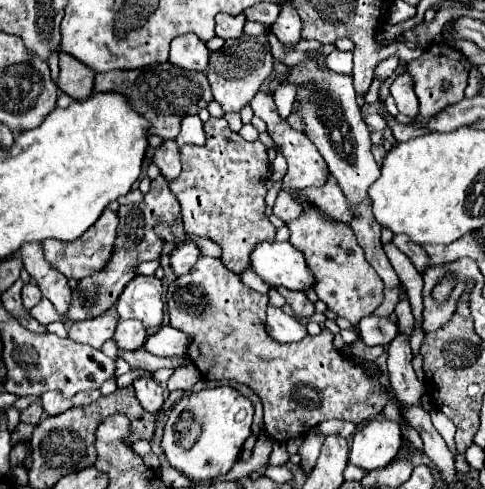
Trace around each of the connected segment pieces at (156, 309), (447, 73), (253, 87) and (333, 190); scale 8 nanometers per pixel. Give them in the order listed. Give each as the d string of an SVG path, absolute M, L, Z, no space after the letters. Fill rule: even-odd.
M135 276L117 300L121 318L139 318L145 328L155 328L163 320L163 282L157 276Z
M433 44L423 52L423 56L419 56L419 60L409 62L407 70L415 80L415 92L417 92L417 98L421 102L421 114L417 114L411 124L423 128L423 122L427 122L427 118L433 118L435 114L439 114L439 110L455 104L463 98L463 90L467 86L469 60L459 50L449 50L449 44ZM443 80L451 82L449 92L443 92L443 88L441 88Z
M243 34L241 38L227 40L223 48L211 52L207 66L207 78L213 88L215 102L219 102L225 112L239 112L243 106L251 102L251 98L259 92L261 84L271 76L271 68L273 68L273 56L265 34L259 36Z
M329 174L327 182L321 188L307 188L303 190L303 194L299 194L299 198L307 198L309 202L317 204L319 208L323 208L327 214L331 214L333 218L341 220L341 222L351 222L353 210L347 204L347 196L343 194L343 190L339 190L339 184L335 182L335 176Z

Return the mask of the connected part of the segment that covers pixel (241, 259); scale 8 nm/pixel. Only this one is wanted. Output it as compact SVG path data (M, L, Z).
M209 118L205 122L205 134L207 142L203 146L187 144L181 148L183 170L179 178L167 184L181 204L185 232L215 240L223 248L223 264L235 274L241 274L251 266L249 254L255 244L275 240L275 226L265 216L267 148L259 140L247 142L237 132L231 132L225 118Z

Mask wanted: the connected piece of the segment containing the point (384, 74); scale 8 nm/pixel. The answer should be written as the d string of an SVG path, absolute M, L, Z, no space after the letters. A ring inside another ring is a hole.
M391 56L391 58L383 60L383 62L375 68L375 76L377 76L377 78L381 78L381 80L389 78L389 76L395 72L397 64L399 64L399 58L397 58L397 56Z

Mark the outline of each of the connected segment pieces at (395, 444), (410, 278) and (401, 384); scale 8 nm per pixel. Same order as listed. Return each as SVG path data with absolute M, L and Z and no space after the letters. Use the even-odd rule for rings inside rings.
M371 420L353 434L349 450L349 462L363 468L375 470L387 466L401 448L401 430L389 420Z
M385 244L385 254L391 260L401 284L407 288L409 294L409 302L411 302L411 312L415 316L415 324L413 328L421 328L423 326L423 296L421 296L421 288L423 288L423 278L421 274L413 268L411 260L393 244Z
M397 334L397 338L389 344L387 348L389 360L389 382L391 382L391 392L395 400L401 406L411 406L421 402L421 394L425 390L423 382L417 380L415 370L413 370L413 356L411 356L411 334Z

